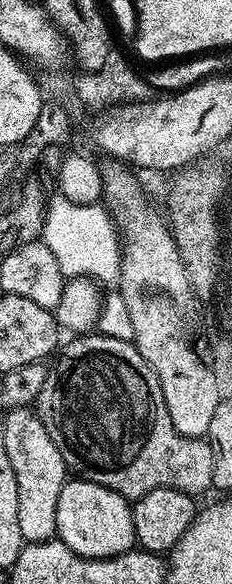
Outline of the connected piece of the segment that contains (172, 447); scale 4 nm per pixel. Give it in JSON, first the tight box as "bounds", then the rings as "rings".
{"bounds":[36,333,214,501],"rings":[[[82,333],[71,339],[74,340],[66,348],[61,348],[62,356],[60,351],[53,360],[54,367],[52,363],[47,370],[44,387],[36,400],[36,414],[44,429],[48,429],[48,437],[52,437],[56,449],[60,449],[67,468],[77,478],[104,485],[128,501],[161,487],[171,487],[195,497],[201,496],[201,491],[211,490],[214,454],[209,442],[202,437],[193,439],[182,435],[176,425],[172,425],[160,381],[133,342],[114,340],[105,333]]]}

